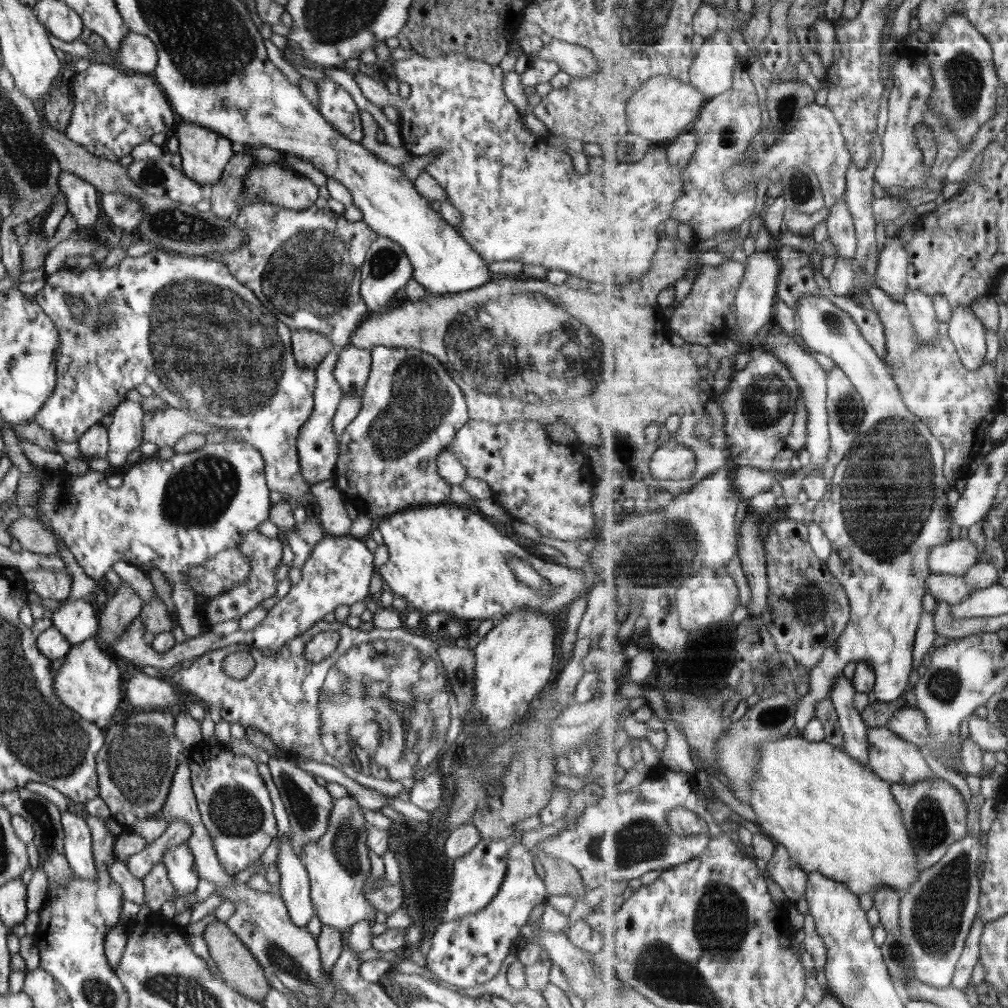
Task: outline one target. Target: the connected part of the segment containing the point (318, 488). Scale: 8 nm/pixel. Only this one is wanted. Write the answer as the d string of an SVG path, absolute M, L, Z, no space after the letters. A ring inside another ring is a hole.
M330 478L310 488L310 492L316 498L321 527L326 535L332 537L349 536L353 521L346 512L345 500L341 498L341 492L336 488L336 480Z

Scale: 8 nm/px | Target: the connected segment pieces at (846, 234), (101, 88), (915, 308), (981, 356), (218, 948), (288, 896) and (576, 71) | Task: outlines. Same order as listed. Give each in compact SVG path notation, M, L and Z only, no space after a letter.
M846 200L831 208L831 216L827 223L831 229L831 238L838 244L840 253L844 257L856 259L860 245L859 233L855 215Z
M103 59L92 61L86 70L74 74L68 86L74 110L65 135L90 154L110 162L117 163L122 156L128 156L134 146L150 141L154 134L166 132L178 121L154 74L129 74Z
M912 289L905 300L910 307L912 320L925 342L935 342L940 332L940 318L935 297L922 291Z
M960 305L949 322L949 332L956 342L962 360L972 370L981 369L988 358L988 334L986 323L973 307Z
M218 920L209 923L204 929L203 938L223 980L246 998L264 1004L266 995L270 991L270 986L266 982L266 972L258 965L250 950L228 928L228 925Z
M289 834L279 842L276 866L280 873L280 897L284 899L289 916L298 928L307 928L308 921L314 916L309 876L303 860L290 844Z
M553 39L550 45L543 44L542 50L530 60L544 59L558 63L560 70L569 74L572 79L589 76L596 70L596 59L588 52L578 52L578 45Z

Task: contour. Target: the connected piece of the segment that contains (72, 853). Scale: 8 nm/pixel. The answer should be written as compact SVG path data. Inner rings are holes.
M71 811L61 812L64 834L64 856L74 875L82 879L96 879L96 862L92 852L91 831L87 823Z

